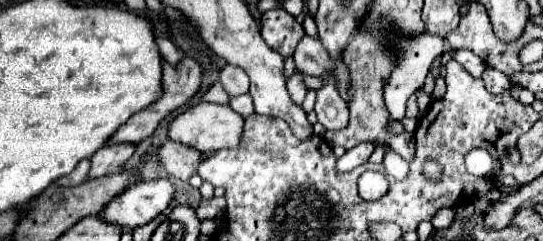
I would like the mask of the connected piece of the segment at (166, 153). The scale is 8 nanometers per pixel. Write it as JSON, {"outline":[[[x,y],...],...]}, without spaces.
{"outline":[[[166,141],[158,149],[158,157],[170,175],[184,179],[184,181],[188,181],[192,175],[196,175],[200,161],[202,161],[200,151],[194,151],[186,145],[174,143],[174,141]]]}

